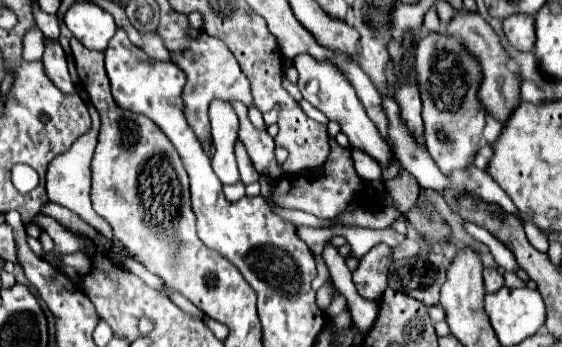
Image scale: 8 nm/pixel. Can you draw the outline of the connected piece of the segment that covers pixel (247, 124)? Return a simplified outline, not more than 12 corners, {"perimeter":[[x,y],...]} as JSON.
{"perimeter":[[231,100],[241,120],[239,138],[255,170],[271,182],[279,180],[273,138],[255,130],[247,106]]}

